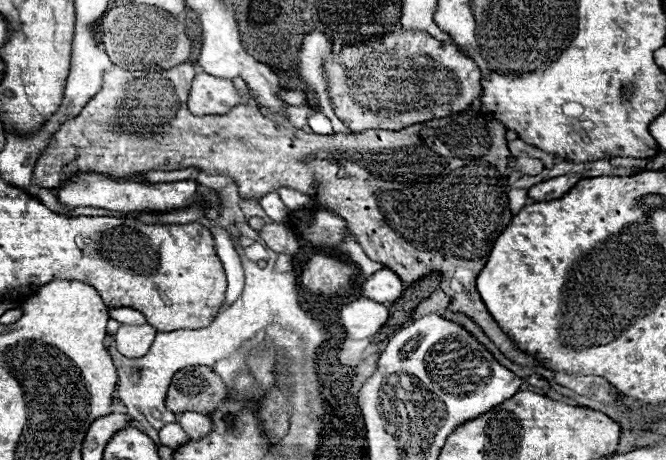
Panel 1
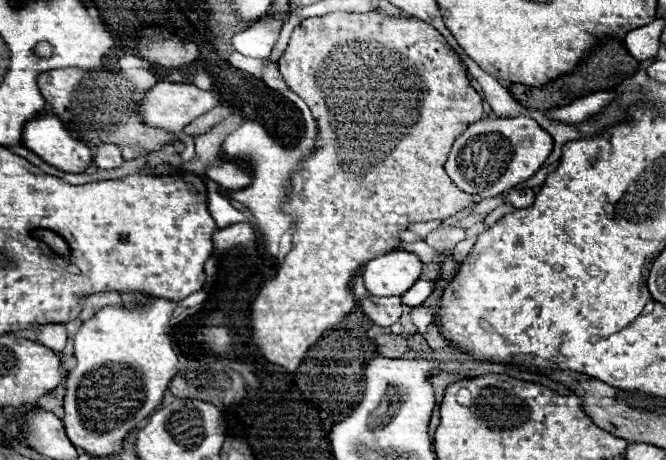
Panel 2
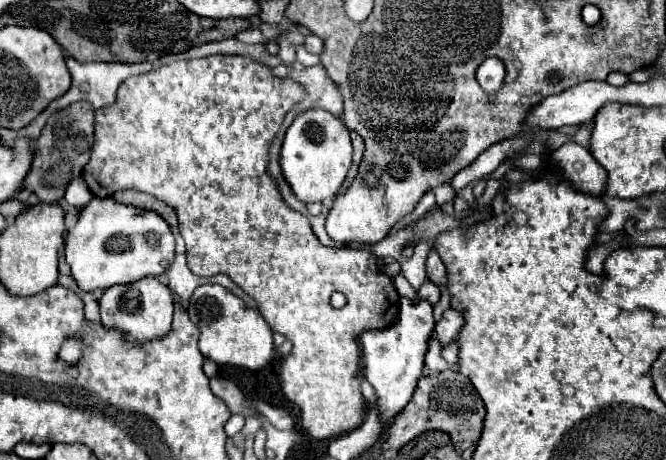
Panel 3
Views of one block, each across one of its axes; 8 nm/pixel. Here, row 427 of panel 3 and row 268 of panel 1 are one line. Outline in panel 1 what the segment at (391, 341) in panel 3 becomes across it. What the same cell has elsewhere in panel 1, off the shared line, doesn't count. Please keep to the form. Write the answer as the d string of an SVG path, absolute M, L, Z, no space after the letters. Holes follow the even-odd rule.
M382 268L374 272L364 284L362 284L362 296L374 298L374 302L394 302L402 296L404 282L388 268Z

